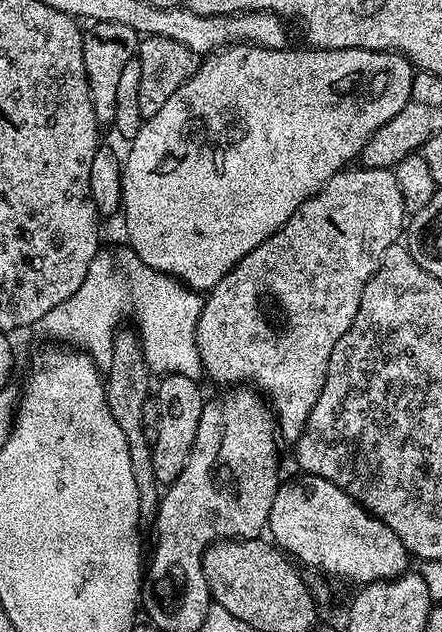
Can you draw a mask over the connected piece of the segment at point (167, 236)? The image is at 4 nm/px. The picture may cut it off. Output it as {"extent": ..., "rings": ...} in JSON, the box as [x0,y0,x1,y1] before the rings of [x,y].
{"extent":[121,44,416,292],"rings":[[[230,44],[209,53],[200,61],[199,67],[195,69],[195,74],[189,80],[185,80],[185,84],[181,84],[181,88],[177,88],[177,92],[173,92],[173,96],[169,96],[169,100],[162,106],[161,112],[157,116],[146,119],[142,128],[137,132],[135,138],[130,139],[127,150],[127,159],[124,157],[121,162],[121,173],[123,175],[123,204],[121,207],[121,218],[127,221],[127,238],[131,241],[130,249],[140,258],[145,265],[154,270],[160,270],[162,274],[169,274],[179,279],[184,286],[190,286],[193,290],[200,292],[209,292],[217,283],[223,279],[247,255],[253,252],[253,248],[257,248],[269,236],[276,234],[288,220],[293,216],[293,212],[297,212],[297,208],[301,208],[301,204],[305,204],[307,198],[312,198],[316,192],[340,170],[350,167],[351,162],[360,157],[367,143],[367,138],[373,136],[373,132],[377,132],[377,128],[381,128],[381,124],[385,124],[389,120],[393,120],[393,116],[397,116],[397,112],[401,112],[401,108],[405,108],[405,104],[411,95],[413,88],[413,80],[416,71],[413,69],[408,58],[404,58],[402,54],[397,54],[389,50],[317,50],[314,48],[302,48],[303,50],[291,50],[291,48],[271,50],[269,47],[257,46],[254,44]]]}

